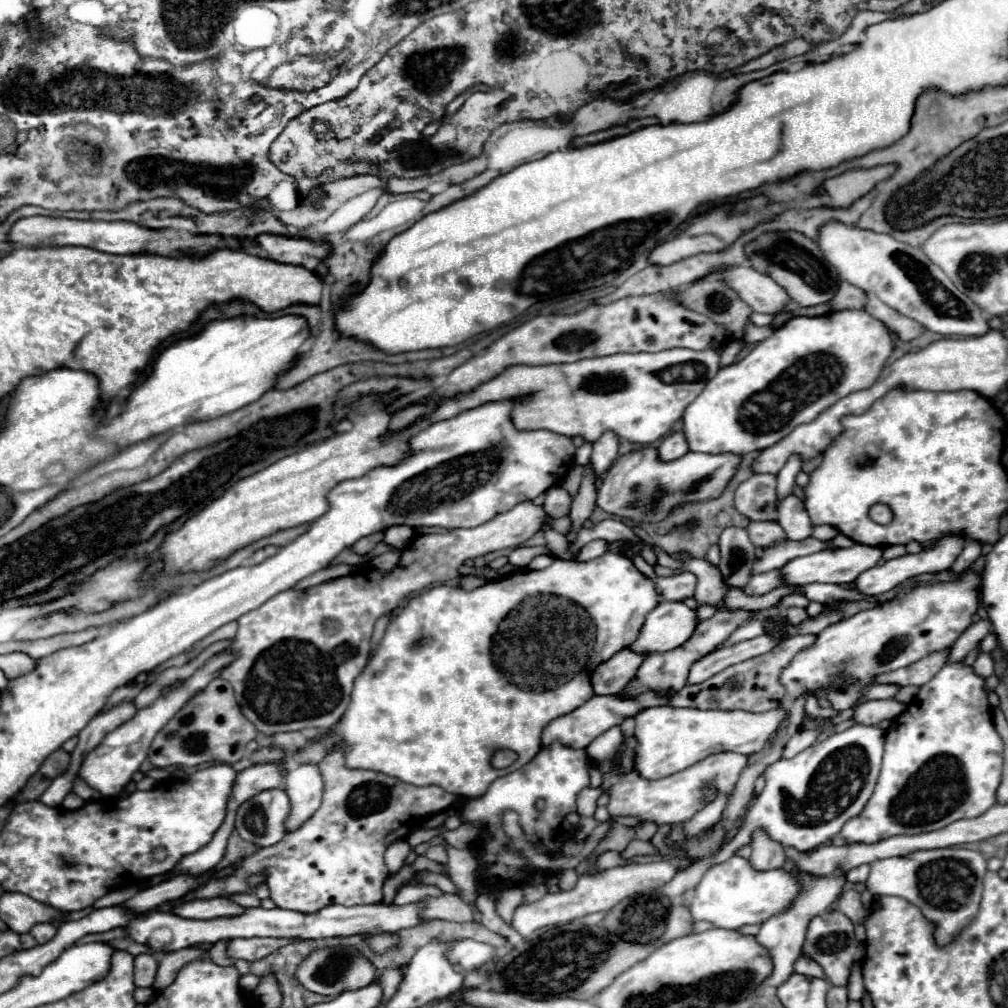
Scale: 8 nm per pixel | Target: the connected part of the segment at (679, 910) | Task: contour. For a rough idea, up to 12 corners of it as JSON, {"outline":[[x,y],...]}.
{"outline":[[685,904],[671,906],[659,942],[693,932],[693,918]]}

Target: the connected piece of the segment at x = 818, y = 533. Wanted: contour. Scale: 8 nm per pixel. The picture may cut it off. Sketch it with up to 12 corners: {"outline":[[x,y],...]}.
{"outline":[[815,526],[813,538],[831,540],[839,534],[835,526]]}

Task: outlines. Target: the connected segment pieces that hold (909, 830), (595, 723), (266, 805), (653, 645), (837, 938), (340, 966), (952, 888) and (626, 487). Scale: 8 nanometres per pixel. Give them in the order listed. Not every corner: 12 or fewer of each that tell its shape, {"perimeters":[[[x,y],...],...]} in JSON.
{"perimeters":[[[947,664],[891,722],[873,844],[977,818],[1003,742],[983,678]],[[593,696],[551,720],[541,748],[559,742],[585,750],[599,734],[619,726],[659,698],[623,702]],[[265,790],[239,806],[235,830],[257,848],[285,836],[291,802]],[[659,602],[629,646],[659,654],[687,642],[695,610]],[[841,912],[809,922],[803,956],[835,986],[865,954]],[[317,950],[297,968],[311,992],[335,996],[371,984],[357,950]],[[969,848],[871,864],[867,888],[915,904],[947,946],[979,912],[987,860]],[[735,454],[617,458],[597,506],[635,524],[719,496]]]}

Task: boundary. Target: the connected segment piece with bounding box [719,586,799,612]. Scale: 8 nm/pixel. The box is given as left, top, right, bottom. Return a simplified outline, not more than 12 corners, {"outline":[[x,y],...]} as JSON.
{"outline":[[779,588],[763,596],[727,590],[721,610],[763,610],[797,588]]}

